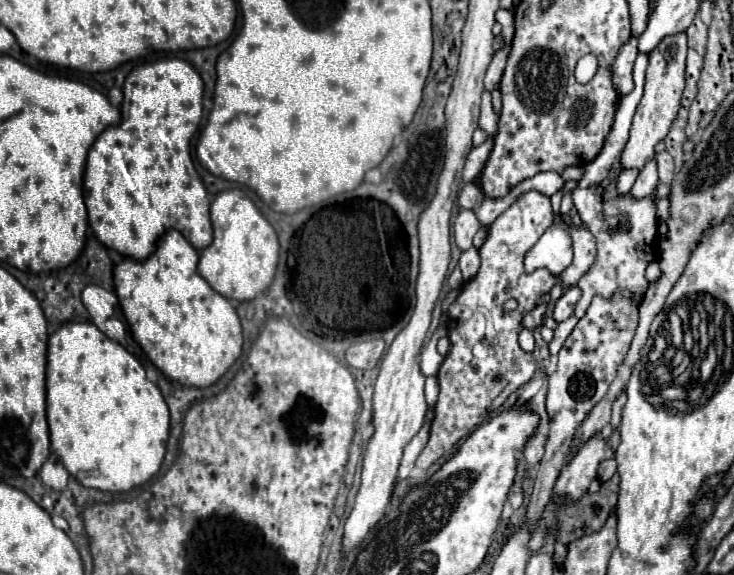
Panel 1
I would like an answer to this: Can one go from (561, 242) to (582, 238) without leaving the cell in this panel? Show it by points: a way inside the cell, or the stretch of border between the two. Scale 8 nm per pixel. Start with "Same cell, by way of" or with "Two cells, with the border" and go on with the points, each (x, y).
Two cells, with the border (564, 289), (564, 284), (560, 277), (562, 276), (562, 273), (573, 263), (574, 258), (573, 241), (570, 234), (566, 230), (566, 226)

